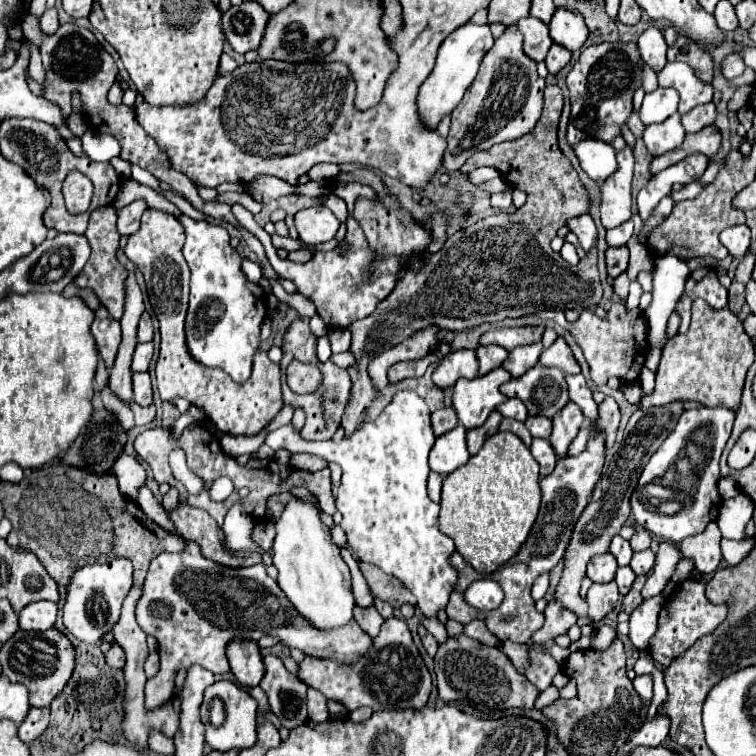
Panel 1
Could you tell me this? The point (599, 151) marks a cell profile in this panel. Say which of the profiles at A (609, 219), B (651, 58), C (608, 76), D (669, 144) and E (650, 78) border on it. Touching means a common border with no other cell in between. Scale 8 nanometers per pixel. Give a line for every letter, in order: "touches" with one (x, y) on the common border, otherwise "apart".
A: touches (615, 170)
B: apart
C: touches (593, 139)
D: apart
E: apart

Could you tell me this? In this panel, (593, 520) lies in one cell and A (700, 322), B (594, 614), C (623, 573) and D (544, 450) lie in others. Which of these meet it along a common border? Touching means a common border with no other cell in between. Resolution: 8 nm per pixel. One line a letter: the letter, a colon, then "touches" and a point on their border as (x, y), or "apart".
A: touches (661, 405)
B: touches (588, 606)
C: apart
D: apart

